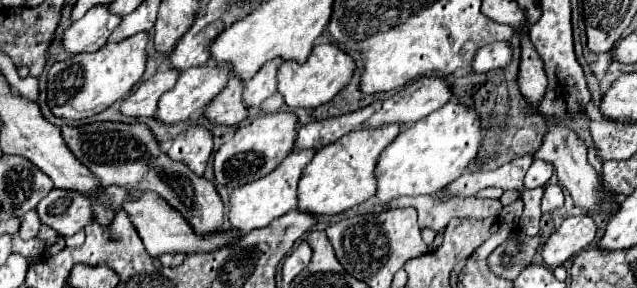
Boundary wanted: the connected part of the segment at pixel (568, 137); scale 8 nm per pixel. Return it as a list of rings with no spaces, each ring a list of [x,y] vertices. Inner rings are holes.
[[[551,125],[549,131],[543,137],[543,145],[541,149],[535,153],[535,159],[543,159],[549,161],[555,167],[555,173],[559,175],[559,181],[565,189],[569,189],[575,205],[583,207],[583,209],[597,209],[601,213],[611,215],[615,211],[615,203],[613,203],[613,195],[605,193],[605,201],[599,199],[599,179],[595,169],[589,165],[587,161],[587,145],[579,139],[579,135],[575,131],[571,131],[569,127],[559,127],[559,125]]]

